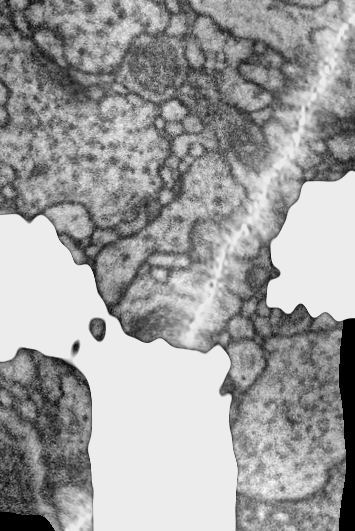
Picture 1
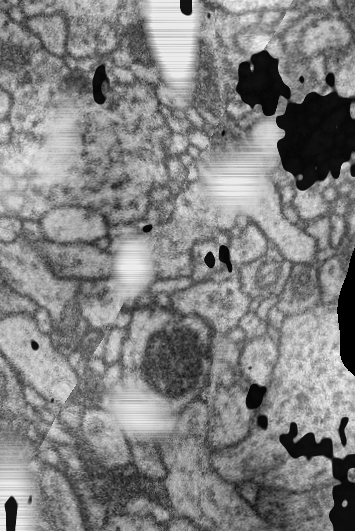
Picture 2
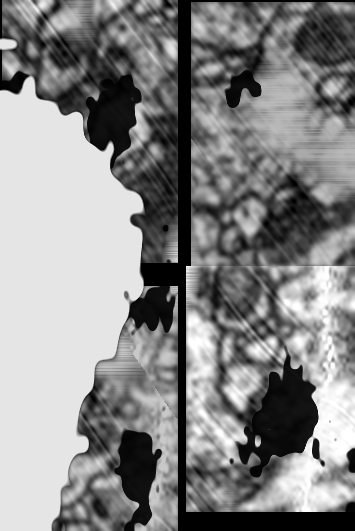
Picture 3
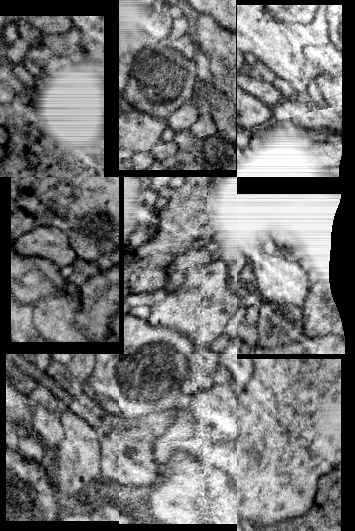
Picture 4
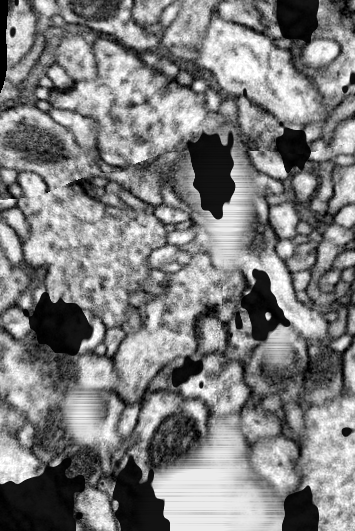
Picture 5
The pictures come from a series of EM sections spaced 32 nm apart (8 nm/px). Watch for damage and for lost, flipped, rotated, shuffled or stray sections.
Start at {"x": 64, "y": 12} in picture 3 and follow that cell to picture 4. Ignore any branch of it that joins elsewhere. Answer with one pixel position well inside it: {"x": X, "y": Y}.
{"x": 30, "y": 278}

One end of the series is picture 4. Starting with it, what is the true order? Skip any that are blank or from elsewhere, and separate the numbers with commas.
4, 1, 2, 5, 3

